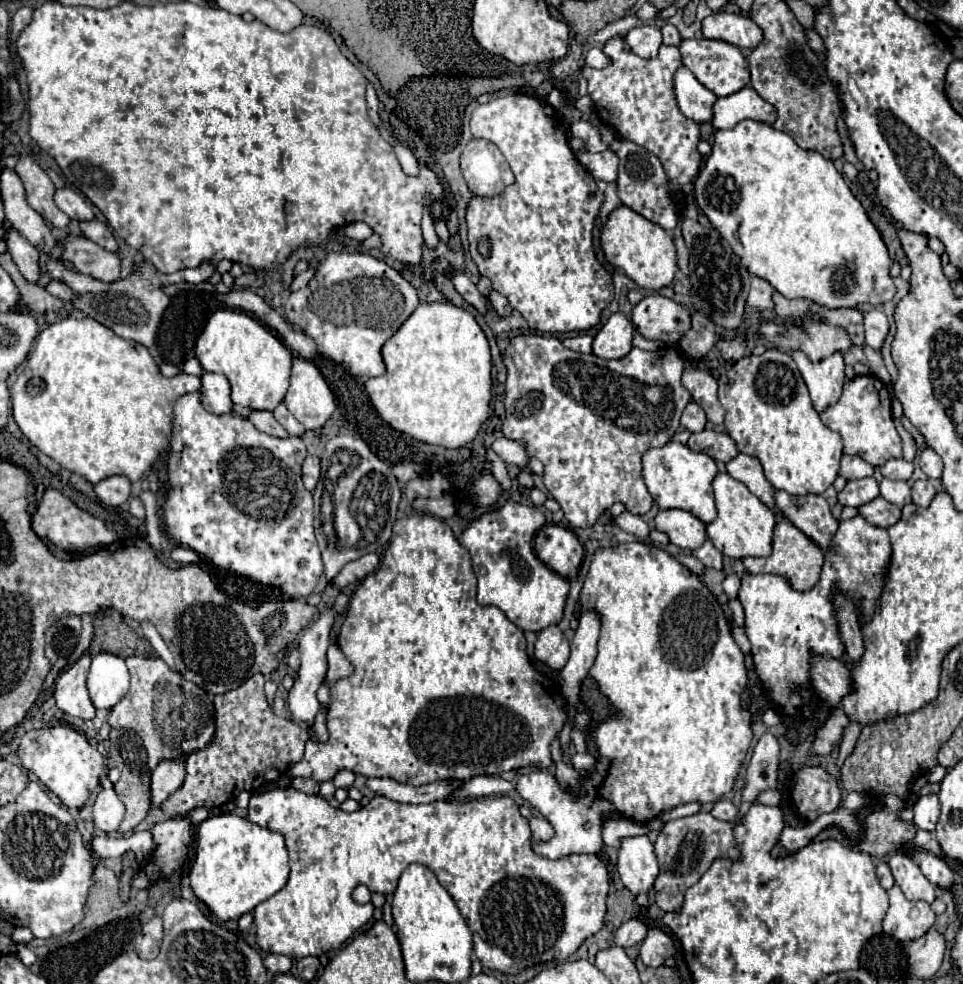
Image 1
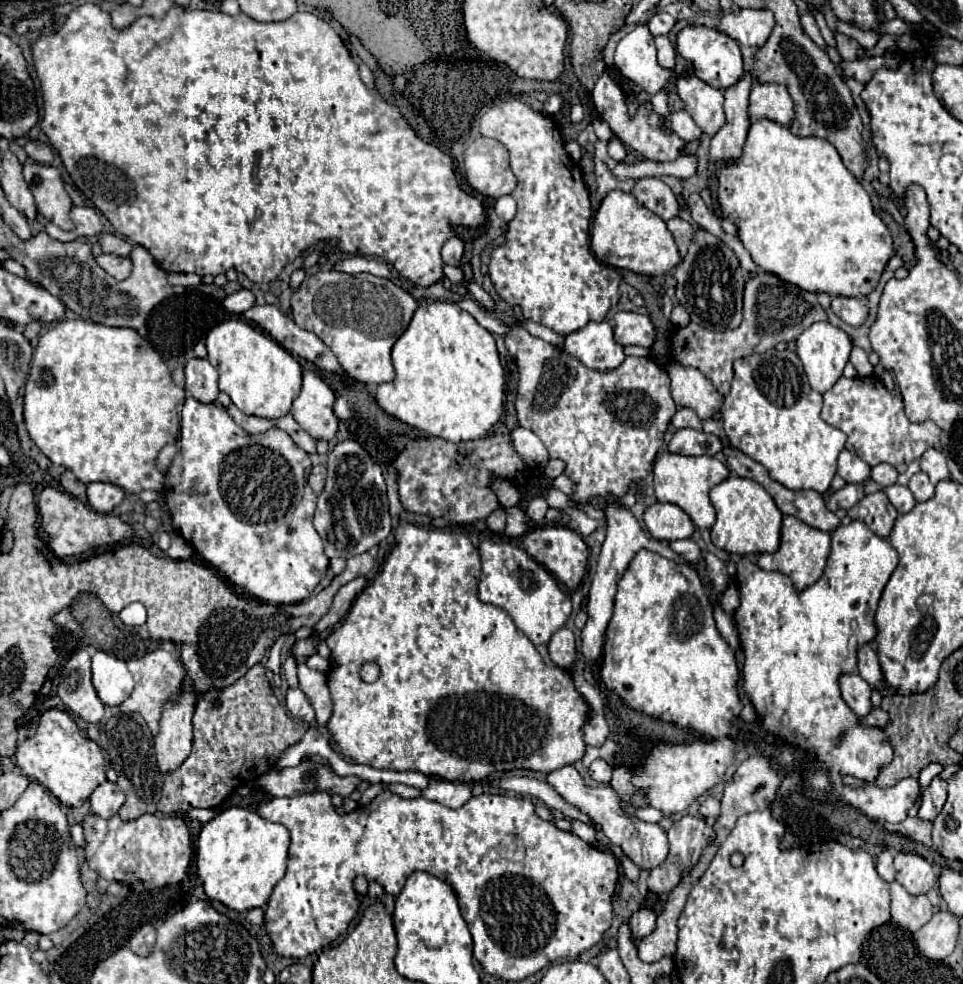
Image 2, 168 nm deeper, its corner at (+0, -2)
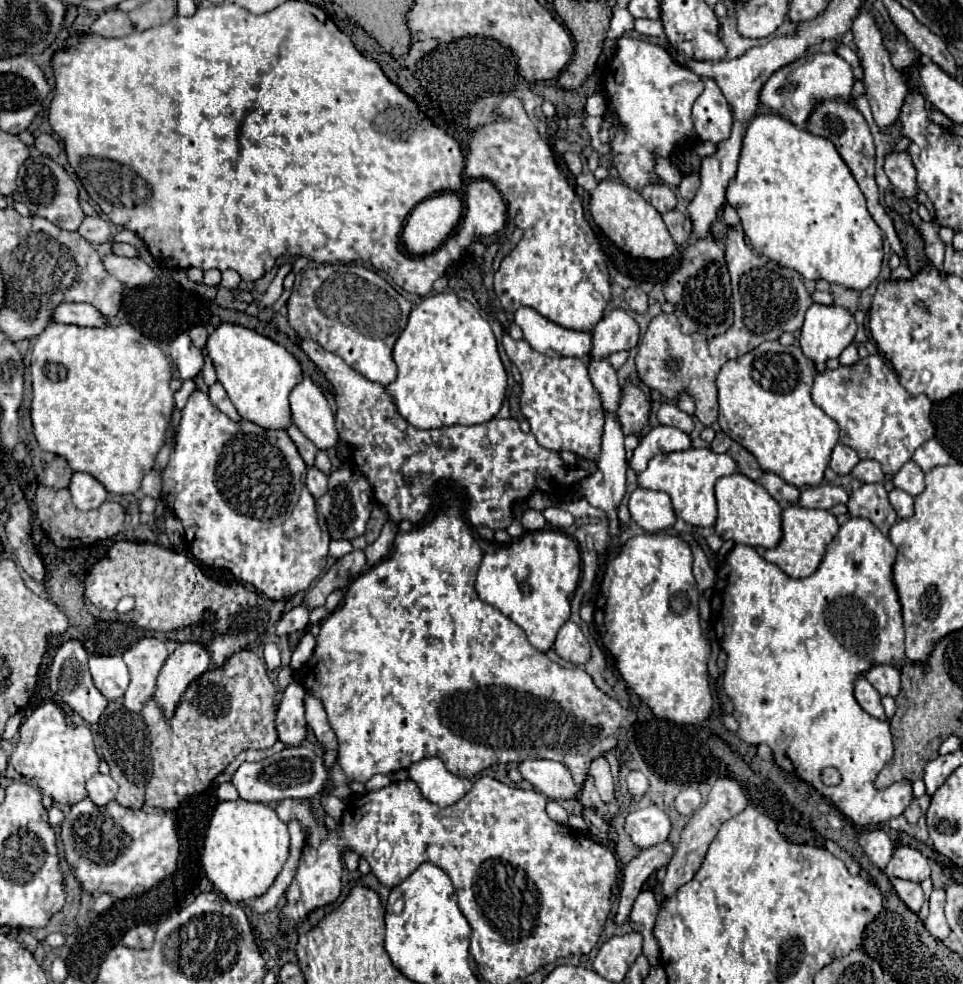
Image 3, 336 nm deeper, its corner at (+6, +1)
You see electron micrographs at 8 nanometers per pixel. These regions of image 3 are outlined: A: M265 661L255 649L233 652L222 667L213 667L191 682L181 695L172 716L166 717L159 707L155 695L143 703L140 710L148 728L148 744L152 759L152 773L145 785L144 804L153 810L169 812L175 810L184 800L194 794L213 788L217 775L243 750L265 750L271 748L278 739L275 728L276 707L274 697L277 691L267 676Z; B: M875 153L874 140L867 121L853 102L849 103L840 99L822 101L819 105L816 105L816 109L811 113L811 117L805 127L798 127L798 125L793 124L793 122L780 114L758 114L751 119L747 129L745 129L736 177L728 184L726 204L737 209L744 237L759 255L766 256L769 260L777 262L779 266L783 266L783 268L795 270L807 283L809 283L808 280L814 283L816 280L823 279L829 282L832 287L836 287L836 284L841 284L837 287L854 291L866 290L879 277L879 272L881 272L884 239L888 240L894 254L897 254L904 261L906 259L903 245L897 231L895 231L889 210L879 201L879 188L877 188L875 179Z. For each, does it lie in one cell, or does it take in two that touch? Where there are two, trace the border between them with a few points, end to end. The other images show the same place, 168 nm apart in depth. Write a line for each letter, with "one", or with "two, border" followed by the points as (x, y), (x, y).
A: one
B: two, border (804, 127), (817, 135), (826, 137), (834, 145), (864, 195), (866, 208), (884, 238)

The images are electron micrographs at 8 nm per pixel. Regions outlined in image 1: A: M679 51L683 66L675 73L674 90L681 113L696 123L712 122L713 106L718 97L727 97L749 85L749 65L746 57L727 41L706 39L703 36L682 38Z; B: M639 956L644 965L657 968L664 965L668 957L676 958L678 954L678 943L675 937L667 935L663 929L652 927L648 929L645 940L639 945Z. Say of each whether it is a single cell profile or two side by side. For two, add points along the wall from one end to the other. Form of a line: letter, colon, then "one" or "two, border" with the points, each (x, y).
A: two, border (683, 66), (711, 89), (717, 98)
B: one

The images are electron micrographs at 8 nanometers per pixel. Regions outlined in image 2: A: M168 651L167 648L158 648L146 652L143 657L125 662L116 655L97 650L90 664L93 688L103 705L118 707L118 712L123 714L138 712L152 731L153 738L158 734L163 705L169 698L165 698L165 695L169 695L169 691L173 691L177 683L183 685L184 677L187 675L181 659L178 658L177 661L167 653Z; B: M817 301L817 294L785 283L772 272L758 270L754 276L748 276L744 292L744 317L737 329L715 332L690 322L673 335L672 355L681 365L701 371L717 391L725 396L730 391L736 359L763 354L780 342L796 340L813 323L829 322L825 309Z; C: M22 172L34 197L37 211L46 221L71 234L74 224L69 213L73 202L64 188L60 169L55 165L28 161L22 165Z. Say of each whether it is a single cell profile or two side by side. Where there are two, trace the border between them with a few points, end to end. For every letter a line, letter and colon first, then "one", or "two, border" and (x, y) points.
A: two, border (128, 662), (127, 667), (133, 678), (133, 687), (126, 699), (117, 706)
B: one
C: one

